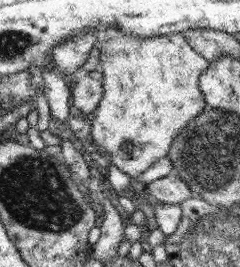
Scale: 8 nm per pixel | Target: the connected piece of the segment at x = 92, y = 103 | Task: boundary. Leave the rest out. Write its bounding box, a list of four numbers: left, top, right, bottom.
[70,70,104,114]

